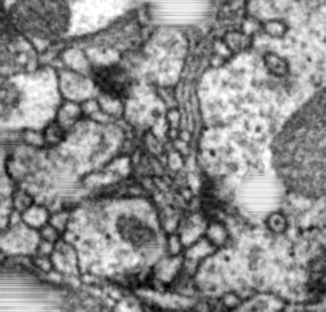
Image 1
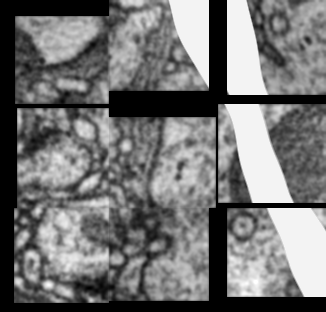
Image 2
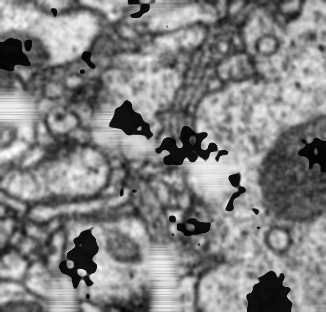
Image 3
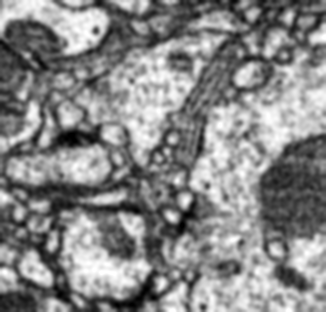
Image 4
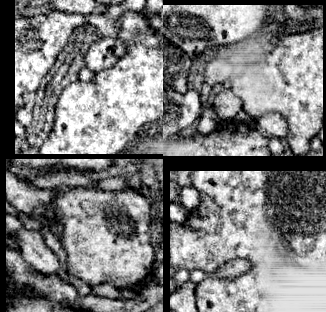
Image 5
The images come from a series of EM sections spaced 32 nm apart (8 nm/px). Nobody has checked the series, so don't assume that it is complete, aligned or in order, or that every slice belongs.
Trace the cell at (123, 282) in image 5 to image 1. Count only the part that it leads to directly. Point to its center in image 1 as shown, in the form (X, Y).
(118, 239)

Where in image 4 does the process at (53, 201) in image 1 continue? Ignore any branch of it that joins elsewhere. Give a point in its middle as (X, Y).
(77, 163)

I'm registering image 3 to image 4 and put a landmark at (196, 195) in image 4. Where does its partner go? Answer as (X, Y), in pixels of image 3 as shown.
(194, 192)

